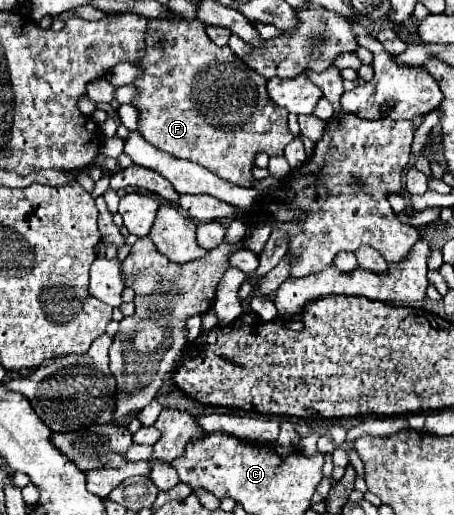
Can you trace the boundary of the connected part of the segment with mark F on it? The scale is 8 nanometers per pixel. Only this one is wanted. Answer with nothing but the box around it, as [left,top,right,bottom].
[133,19,293,187]

